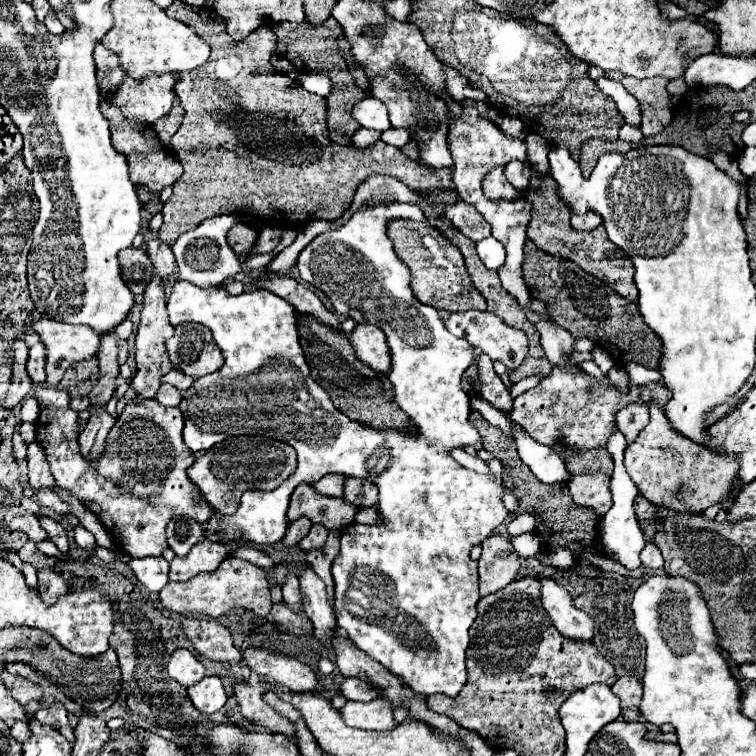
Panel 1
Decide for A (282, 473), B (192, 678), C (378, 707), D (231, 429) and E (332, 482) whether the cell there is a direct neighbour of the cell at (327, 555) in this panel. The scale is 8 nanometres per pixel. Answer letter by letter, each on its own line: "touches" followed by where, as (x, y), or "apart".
A: apart
B: apart
C: apart
D: touches (331, 565)
E: apart

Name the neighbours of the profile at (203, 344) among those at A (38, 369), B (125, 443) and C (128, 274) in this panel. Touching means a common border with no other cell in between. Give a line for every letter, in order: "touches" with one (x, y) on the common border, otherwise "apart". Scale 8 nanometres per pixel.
A: apart
B: apart
C: apart

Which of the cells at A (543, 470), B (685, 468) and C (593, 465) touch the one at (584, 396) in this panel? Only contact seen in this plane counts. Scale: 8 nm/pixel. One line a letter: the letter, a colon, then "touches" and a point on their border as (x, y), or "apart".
A: touches (535, 440)
B: touches (657, 406)
C: touches (576, 450)

